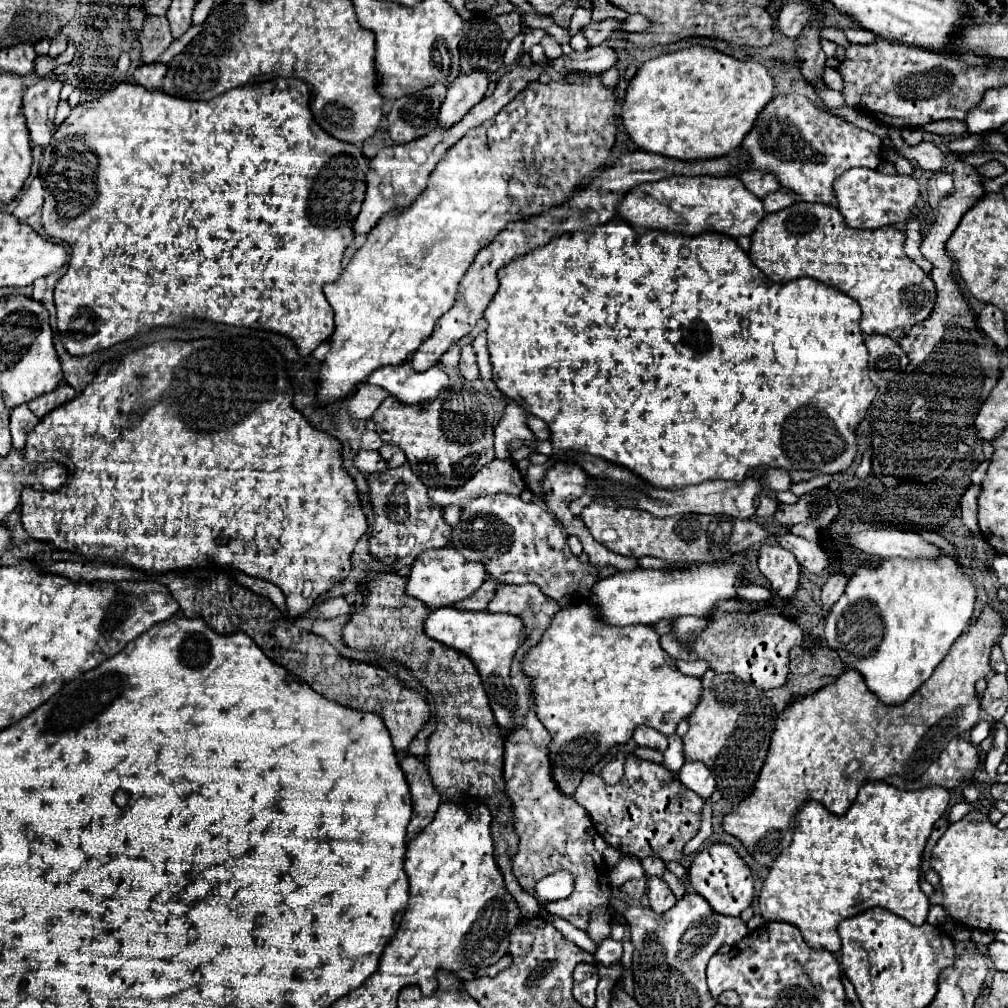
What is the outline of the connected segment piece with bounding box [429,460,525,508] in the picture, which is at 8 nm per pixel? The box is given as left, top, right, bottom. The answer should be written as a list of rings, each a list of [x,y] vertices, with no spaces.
[[[493,460],[493,464],[487,464],[481,468],[473,478],[469,478],[463,486],[457,488],[429,488],[429,498],[439,506],[451,506],[457,504],[465,508],[469,502],[487,496],[487,494],[513,494],[521,496],[525,488],[523,474],[507,460]]]

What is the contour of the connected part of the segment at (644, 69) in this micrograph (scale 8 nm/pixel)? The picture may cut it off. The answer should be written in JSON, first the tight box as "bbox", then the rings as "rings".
{"bbox":[621,46,775,160],"rings":[[[705,46],[683,48],[647,60],[629,82],[621,118],[641,150],[679,160],[703,160],[737,150],[759,112],[775,96],[775,80],[763,64],[737,60]]]}

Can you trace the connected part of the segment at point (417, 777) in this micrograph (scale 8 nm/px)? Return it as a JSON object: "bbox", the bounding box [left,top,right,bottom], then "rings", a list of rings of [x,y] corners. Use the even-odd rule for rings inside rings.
{"bbox":[401,754,443,840],"rings":[[[405,754],[401,758],[401,768],[407,776],[411,796],[413,796],[413,818],[407,826],[407,840],[411,840],[421,828],[433,822],[439,802],[443,800],[439,790],[433,786],[427,774],[427,768],[421,768],[421,766],[423,766],[423,760],[419,760],[417,756]]]}

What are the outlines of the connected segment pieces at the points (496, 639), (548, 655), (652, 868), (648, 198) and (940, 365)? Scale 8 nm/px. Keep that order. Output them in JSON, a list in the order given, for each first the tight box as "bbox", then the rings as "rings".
[{"bbox":[425,606,525,738],"rings":[[[453,606],[437,608],[429,614],[425,622],[427,636],[437,642],[443,642],[447,646],[453,646],[455,650],[467,654],[475,668],[479,670],[479,676],[483,680],[485,692],[489,696],[489,704],[493,708],[495,720],[503,732],[503,738],[509,736],[513,730],[513,708],[517,706],[517,694],[511,686],[511,662],[515,658],[517,648],[525,642],[525,624],[521,618],[513,614],[493,614],[493,612],[469,612],[469,610],[457,610]]]},{"bbox":[523,602,701,772],"rings":[[[583,602],[567,606],[557,616],[549,630],[543,634],[537,646],[533,646],[523,662],[523,670],[533,678],[533,692],[537,696],[537,716],[553,738],[551,764],[553,768],[565,766],[581,772],[591,770],[599,758],[615,744],[625,744],[637,726],[645,724],[663,732],[665,736],[675,734],[677,724],[689,718],[701,702],[701,678],[679,672],[675,660],[661,648],[659,632],[653,624],[647,626],[611,626],[601,616],[597,606]]]},{"bbox":[641,858,665,876],"rings":[[[645,858],[641,860],[641,866],[645,870],[645,874],[651,874],[651,876],[663,876],[665,874],[665,862],[661,858]]]},{"bbox":[619,176,765,238],"rings":[[[673,176],[639,184],[619,206],[619,216],[637,228],[665,228],[667,232],[721,232],[733,238],[751,236],[765,216],[763,200],[741,184],[737,176]]]},{"bbox":[869,160,999,482],"rings":[[[955,160],[953,166],[951,162],[941,170],[941,174],[949,176],[949,186],[945,190],[935,188],[935,176],[929,180],[927,186],[927,202],[931,204],[935,212],[935,224],[931,232],[925,236],[921,244],[921,254],[935,264],[931,278],[937,286],[937,304],[933,308],[933,316],[925,320],[925,324],[919,324],[917,328],[909,328],[903,338],[899,338],[901,348],[909,352],[909,368],[905,372],[905,378],[899,380],[897,384],[889,384],[877,400],[873,402],[869,410],[869,424],[871,424],[871,438],[873,438],[873,474],[893,474],[905,480],[919,480],[919,482],[931,482],[937,480],[949,464],[955,460],[957,454],[957,442],[963,440],[969,430],[975,424],[975,416],[993,390],[993,386],[999,380],[999,348],[995,346],[993,340],[987,340],[985,334],[979,330],[975,316],[963,298],[955,278],[951,276],[953,272],[953,258],[949,256],[949,250],[945,248],[949,236],[961,222],[963,214],[985,194],[983,190],[983,176],[977,172],[975,166],[965,164],[961,160]]]}]

